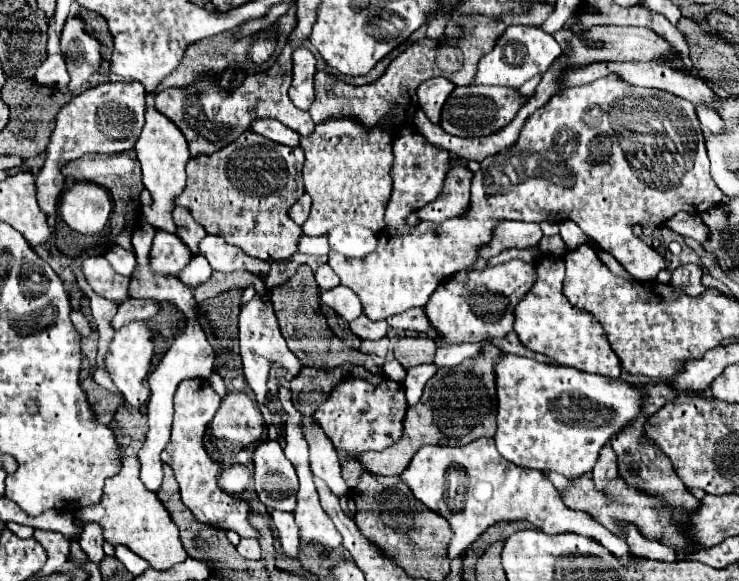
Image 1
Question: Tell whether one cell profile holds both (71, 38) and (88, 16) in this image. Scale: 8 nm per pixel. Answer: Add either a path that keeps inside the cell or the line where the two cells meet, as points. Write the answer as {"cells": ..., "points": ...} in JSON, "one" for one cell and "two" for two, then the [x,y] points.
{"cells":"two","points":[[77,15],[85,21],[85,30],[89,34],[93,35],[100,42],[101,56],[103,57],[103,59]]}

